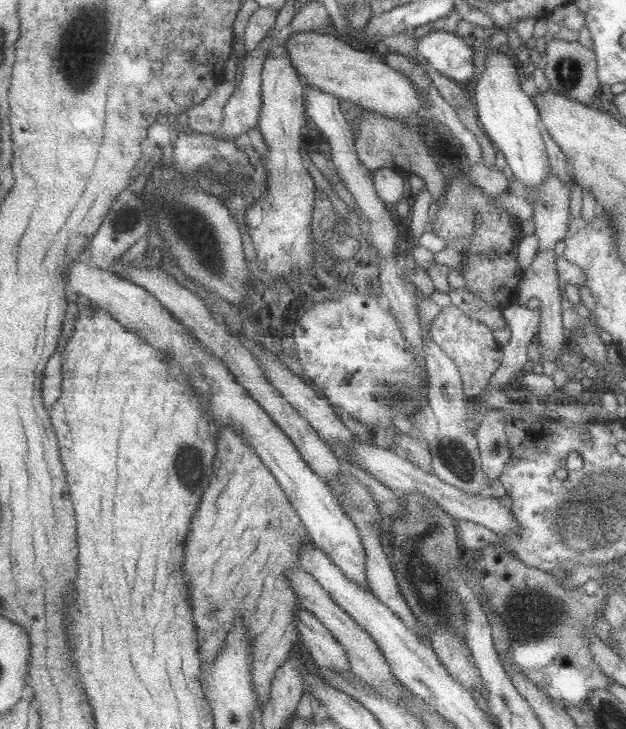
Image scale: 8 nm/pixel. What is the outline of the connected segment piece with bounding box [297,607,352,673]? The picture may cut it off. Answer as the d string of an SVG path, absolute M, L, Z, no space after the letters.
M301 607L298 614L301 644L311 659L336 673L350 673L352 666L347 651L327 626L306 608Z

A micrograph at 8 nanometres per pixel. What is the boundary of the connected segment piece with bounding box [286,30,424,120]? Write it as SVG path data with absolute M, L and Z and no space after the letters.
M319 30L287 33L286 42L291 63L299 70L299 75L308 86L393 119L403 120L408 116L415 116L424 107L413 81L385 62L379 62L379 58L371 50L355 50L353 46L341 42L337 36Z

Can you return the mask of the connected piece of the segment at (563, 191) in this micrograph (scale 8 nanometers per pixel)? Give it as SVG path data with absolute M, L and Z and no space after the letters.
M566 167L567 174L570 176L568 184L561 185L559 179L555 177L551 172L548 177L543 181L540 188L526 188L522 182L519 182L516 178L511 181L511 187L507 190L510 194L515 196L521 196L531 204L532 207L532 221L534 222L533 235L537 236L537 249L535 255L546 250L553 250L555 243L559 240L563 240L567 234L569 220L569 197L570 190L573 185L577 185L572 180L572 174L570 174L570 168Z

